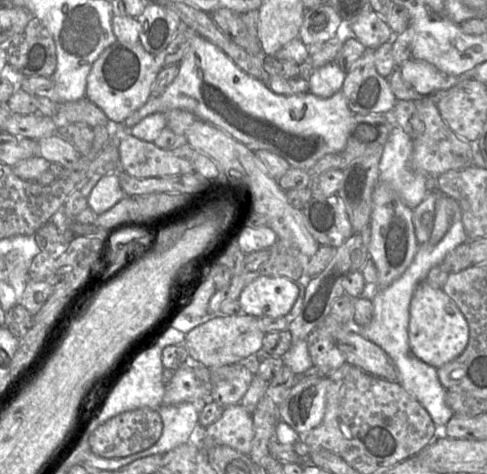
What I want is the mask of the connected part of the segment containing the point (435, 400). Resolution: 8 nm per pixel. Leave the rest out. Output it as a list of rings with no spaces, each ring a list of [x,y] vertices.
[[[459,206],[458,208],[454,210],[452,224],[443,238],[435,245],[428,242],[419,245],[412,263],[405,272],[388,287],[377,291],[372,299],[371,321],[362,327],[353,325],[360,335],[377,344],[387,353],[397,369],[397,382],[424,406],[439,429],[445,428],[454,413],[446,403],[446,389],[439,380],[437,369],[416,357],[410,348],[409,311],[413,293],[418,284],[425,280],[428,272],[441,264],[448,252],[469,241],[462,223],[461,209]]]

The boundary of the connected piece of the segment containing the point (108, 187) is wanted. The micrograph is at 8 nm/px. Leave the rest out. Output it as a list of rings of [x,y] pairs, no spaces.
[[[111,172],[100,178],[88,197],[88,207],[97,215],[103,214],[120,200],[125,194],[120,186],[117,172]]]

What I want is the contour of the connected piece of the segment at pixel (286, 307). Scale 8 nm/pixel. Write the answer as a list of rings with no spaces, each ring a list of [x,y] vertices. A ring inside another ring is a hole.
[[[256,274],[241,291],[238,303],[242,313],[254,317],[287,316],[299,294],[293,280]]]

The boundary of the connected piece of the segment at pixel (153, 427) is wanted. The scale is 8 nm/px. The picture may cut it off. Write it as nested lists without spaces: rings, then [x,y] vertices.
[[[138,408],[118,414],[99,424],[89,438],[90,450],[104,458],[122,458],[153,446],[160,438],[163,423],[158,409]]]

